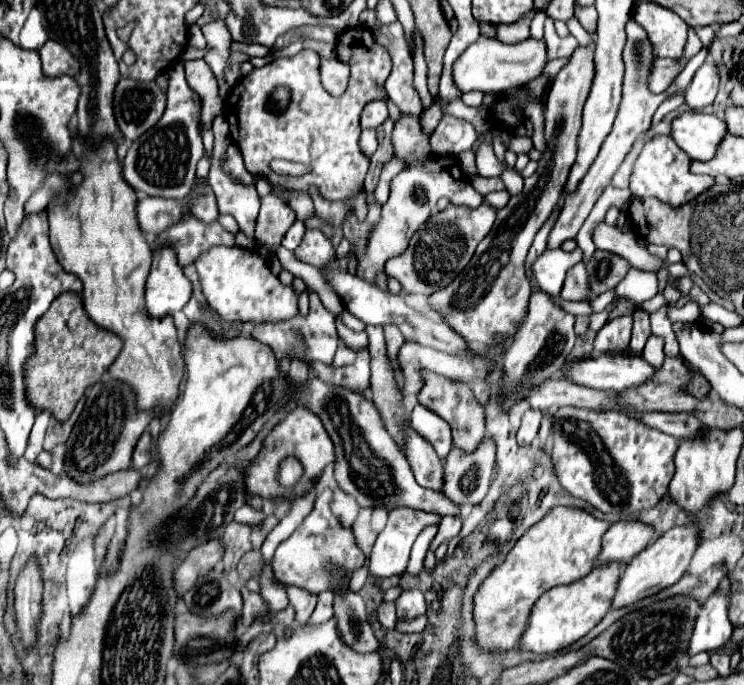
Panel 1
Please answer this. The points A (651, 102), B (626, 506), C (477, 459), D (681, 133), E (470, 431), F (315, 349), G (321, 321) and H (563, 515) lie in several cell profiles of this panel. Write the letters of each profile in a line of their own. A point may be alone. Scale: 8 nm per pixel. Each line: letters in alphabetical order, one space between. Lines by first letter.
A
B
C
D
E
F G
H

